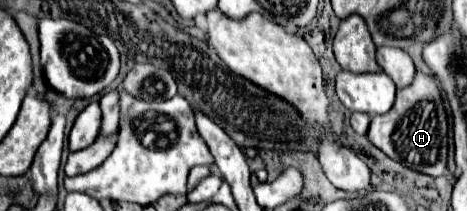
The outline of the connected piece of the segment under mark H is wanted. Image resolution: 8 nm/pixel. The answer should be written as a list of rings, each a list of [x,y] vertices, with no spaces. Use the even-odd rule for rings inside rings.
[[[417,73],[409,87],[397,89],[395,105],[389,113],[371,119],[367,133],[369,141],[377,145],[387,157],[405,163],[419,173],[441,177],[447,173],[447,115],[441,99],[441,89],[431,75]]]

